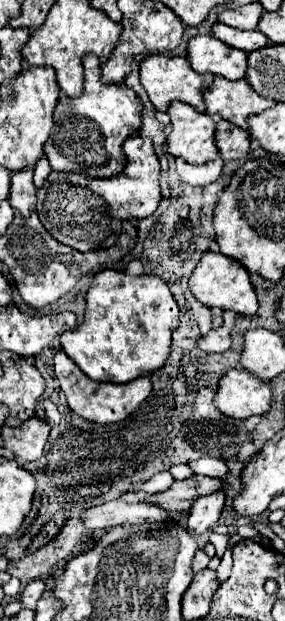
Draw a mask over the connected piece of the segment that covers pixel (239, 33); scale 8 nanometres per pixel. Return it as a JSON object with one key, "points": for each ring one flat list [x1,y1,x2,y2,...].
{"points":[[215,22,211,26,211,32,217,40,221,40,221,42,233,46,233,48,245,50,245,52,253,52,253,50,267,44,265,34,261,34,259,30,237,30,237,28,231,28,227,24]]}

